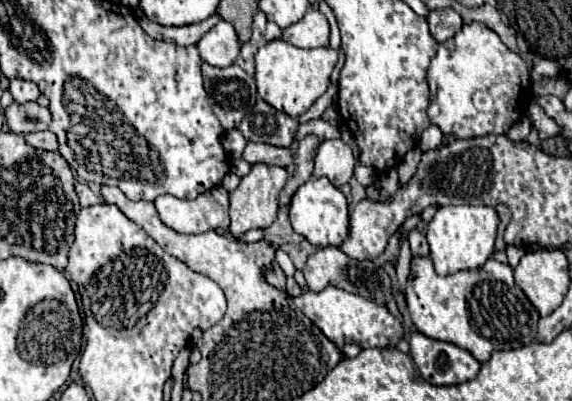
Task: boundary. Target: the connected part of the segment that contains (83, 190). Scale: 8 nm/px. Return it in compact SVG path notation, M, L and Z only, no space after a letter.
M75 183L75 193L81 201L81 207L87 207L87 205L97 205L101 201L101 197L89 189L89 185L85 183Z

